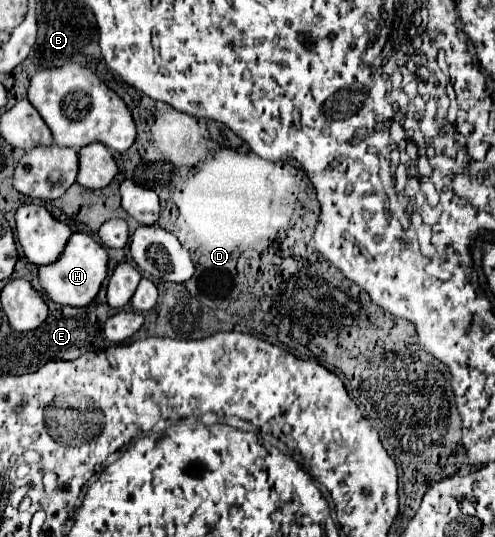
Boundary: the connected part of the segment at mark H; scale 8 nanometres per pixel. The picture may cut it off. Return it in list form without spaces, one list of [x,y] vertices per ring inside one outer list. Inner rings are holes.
[[[76,232],[68,240],[68,246],[66,246],[60,262],[54,262],[52,266],[40,266],[38,270],[40,270],[40,274],[38,274],[40,284],[44,286],[44,290],[48,292],[48,298],[54,304],[88,306],[96,298],[96,294],[108,274],[108,254],[92,236],[88,236],[84,232]]]

